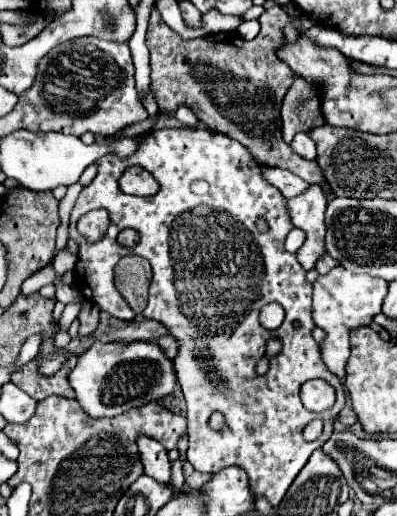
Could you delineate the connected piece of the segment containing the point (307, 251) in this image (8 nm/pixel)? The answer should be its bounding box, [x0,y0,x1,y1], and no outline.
[286,189,326,271]

